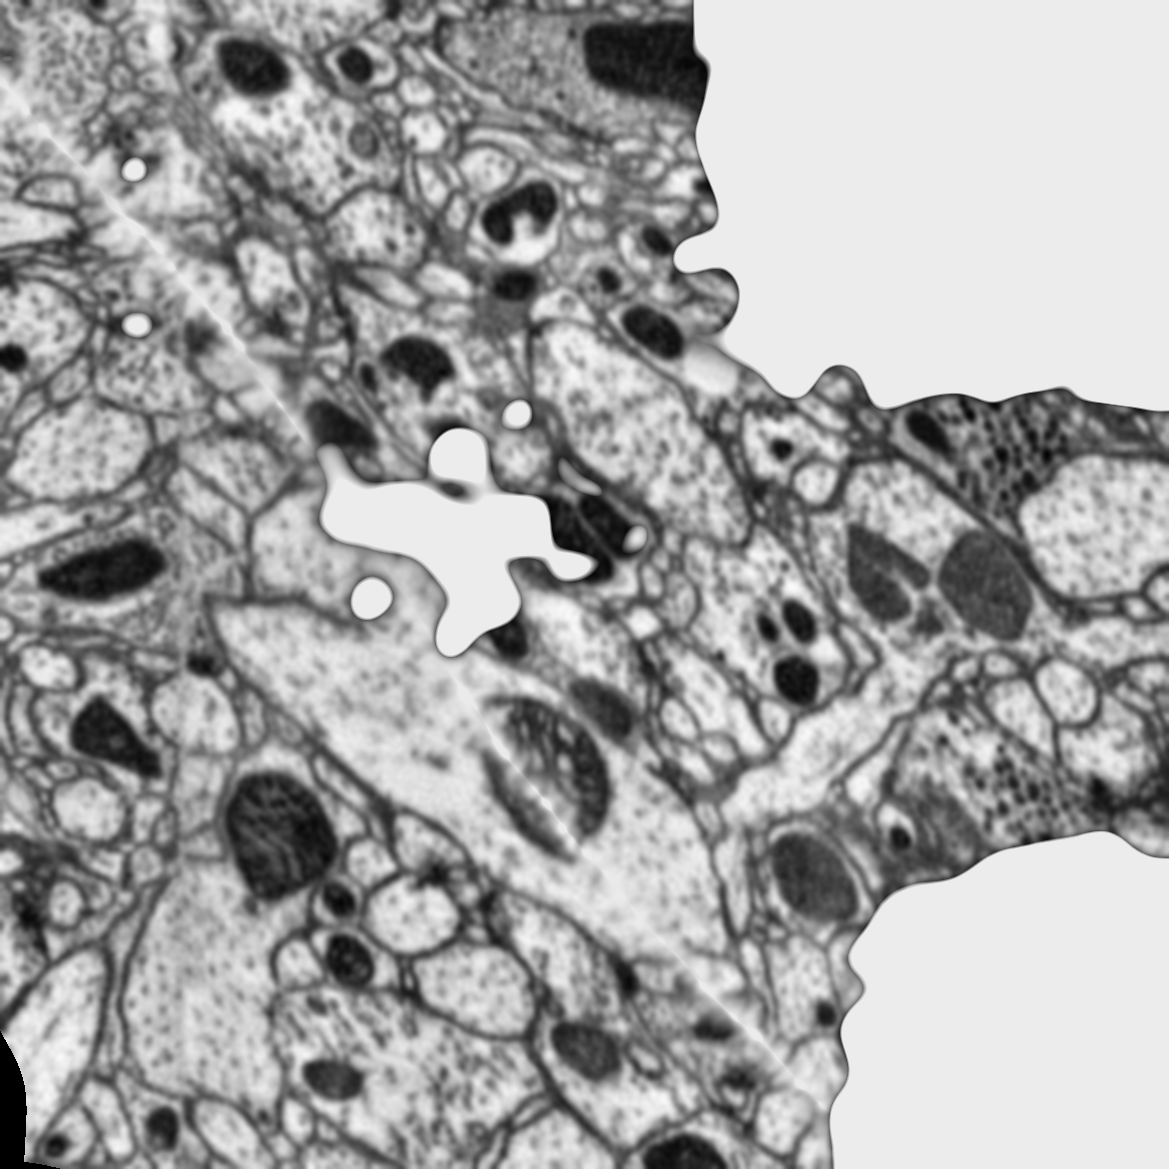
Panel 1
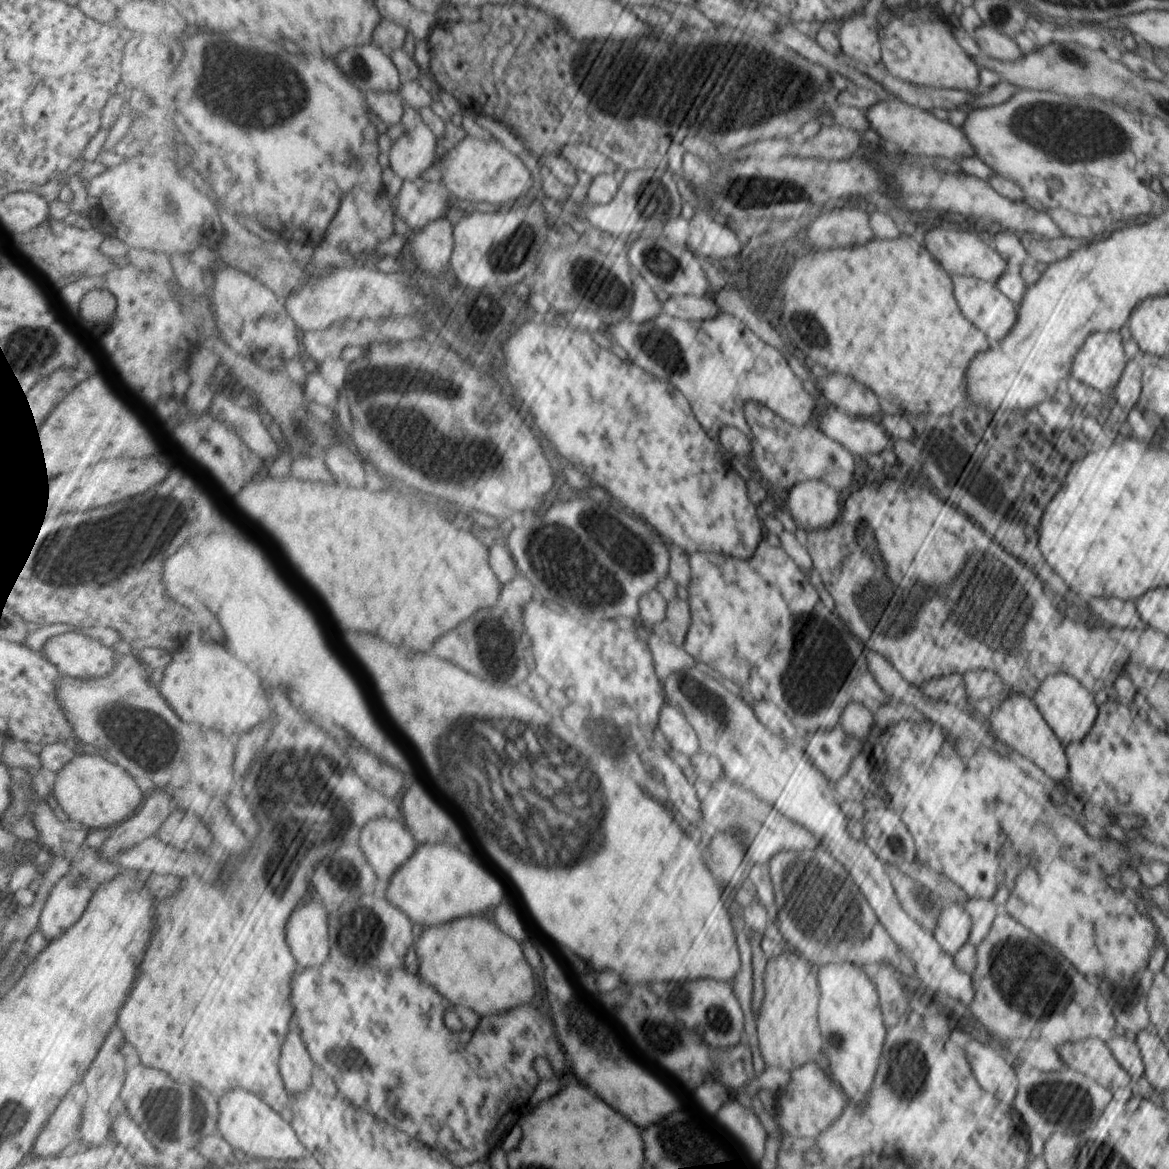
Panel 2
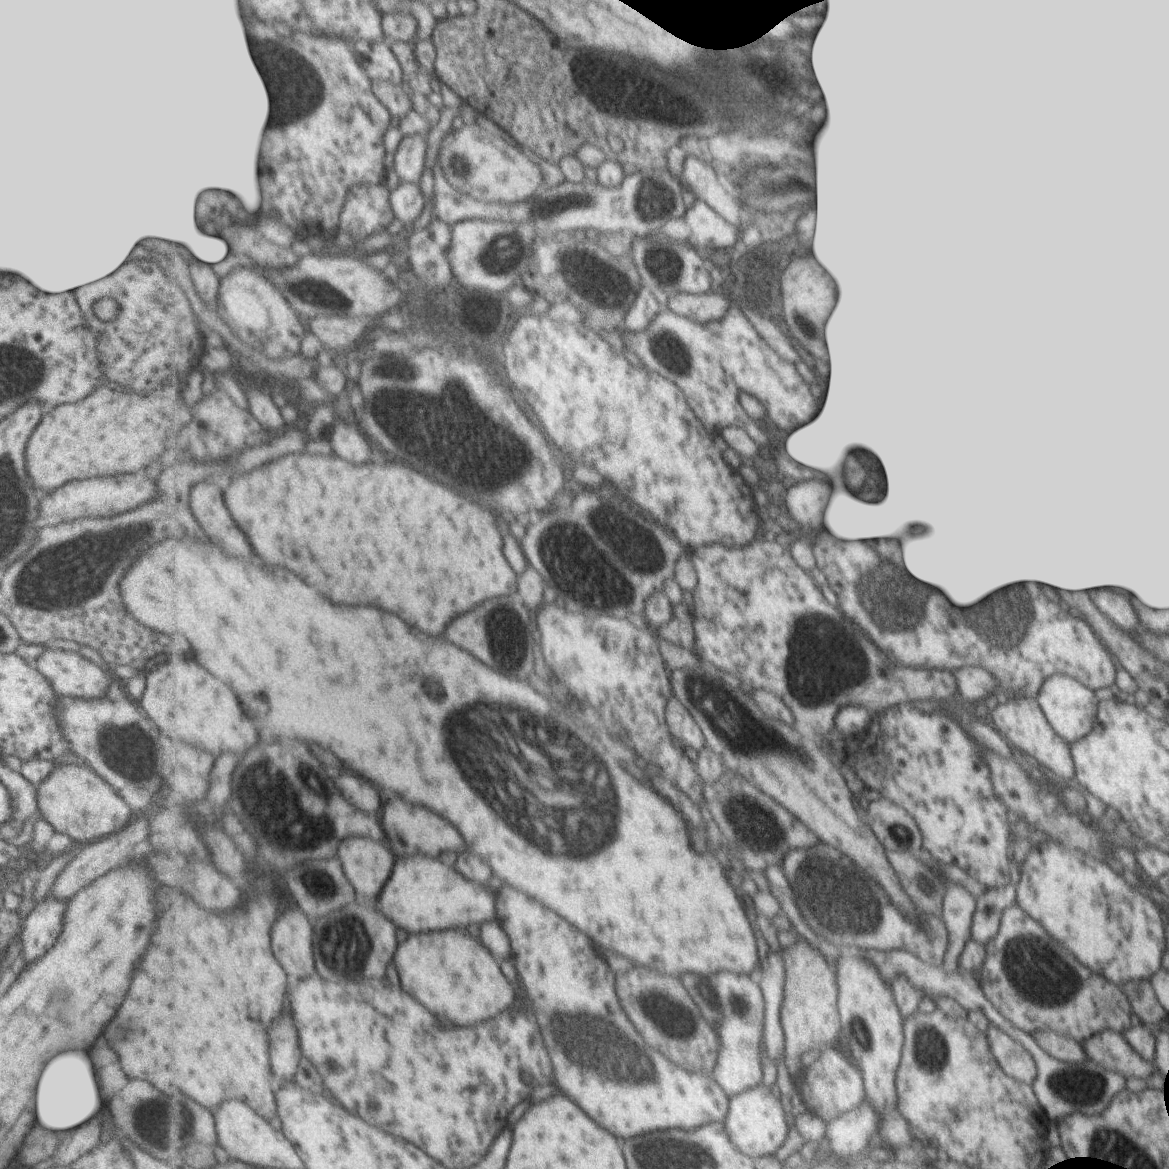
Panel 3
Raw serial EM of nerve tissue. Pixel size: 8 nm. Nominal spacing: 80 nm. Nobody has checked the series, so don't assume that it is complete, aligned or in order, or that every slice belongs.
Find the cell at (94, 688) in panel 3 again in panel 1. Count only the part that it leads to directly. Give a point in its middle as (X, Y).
(46, 669)

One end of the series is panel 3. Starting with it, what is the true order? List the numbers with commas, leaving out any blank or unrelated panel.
3, 2, 1

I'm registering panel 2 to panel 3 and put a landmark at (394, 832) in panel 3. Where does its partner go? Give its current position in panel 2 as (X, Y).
(415, 816)

